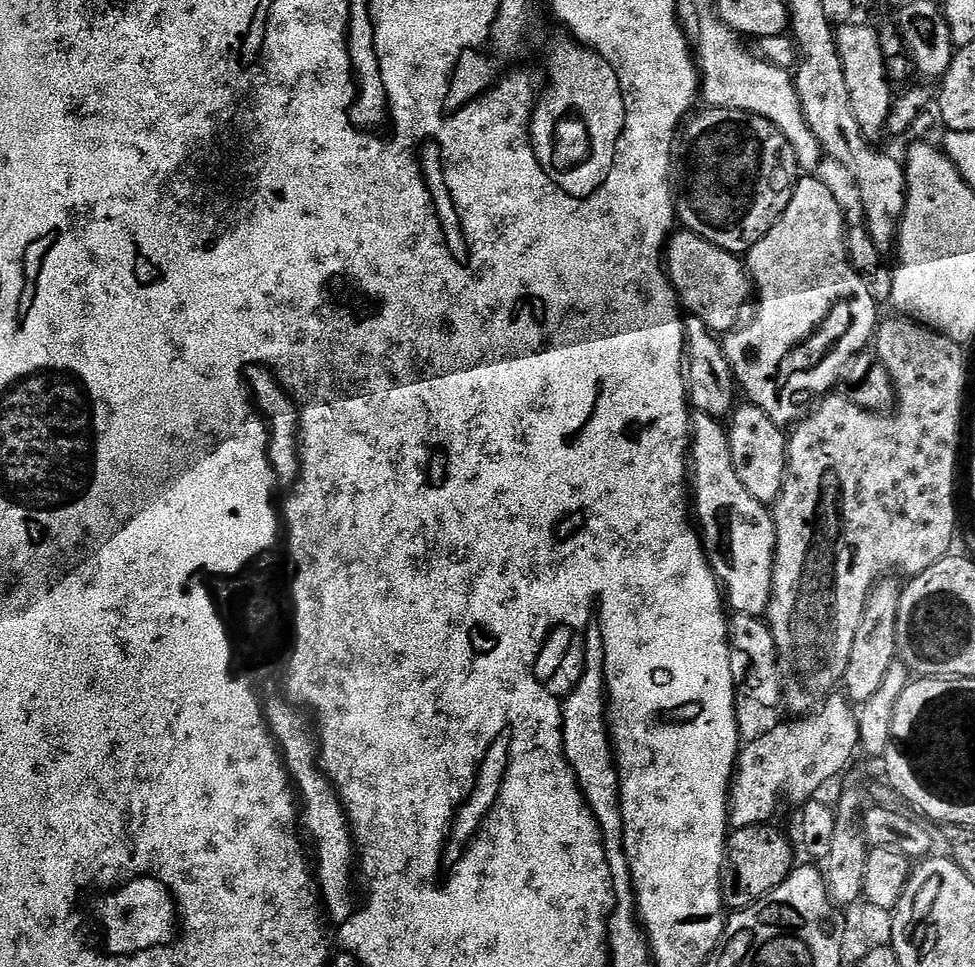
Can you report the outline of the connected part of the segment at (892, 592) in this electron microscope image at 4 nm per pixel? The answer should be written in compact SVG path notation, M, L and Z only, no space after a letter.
M885 578L872 589L872 595L868 597L866 610L862 614L862 626L858 626L854 646L850 649L850 666L846 666L842 685L843 691L853 705L862 706L873 697L885 681L890 666L897 663L896 643L901 591L901 581L896 581L896 578Z

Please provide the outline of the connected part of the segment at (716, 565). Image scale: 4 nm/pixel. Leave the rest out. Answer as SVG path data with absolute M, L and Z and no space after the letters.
M697 411L692 418L690 476L694 481L694 516L698 521L698 531L704 541L704 550L712 564L712 571L716 573L716 578L722 585L727 607L733 613L742 616L763 617L772 600L772 579L776 561L776 521L766 505L758 502L758 498L754 498L754 494L750 494L746 486L742 486L738 470L734 470L728 429L717 417L709 416L707 412Z

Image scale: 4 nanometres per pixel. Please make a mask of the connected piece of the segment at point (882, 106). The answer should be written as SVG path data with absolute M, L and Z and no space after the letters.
M844 24L835 29L836 49L842 58L842 70L846 74L846 90L850 90L850 102L854 106L854 118L862 126L862 134L876 142L885 135L888 115L894 99L890 83L890 68L880 45L880 32L864 24Z

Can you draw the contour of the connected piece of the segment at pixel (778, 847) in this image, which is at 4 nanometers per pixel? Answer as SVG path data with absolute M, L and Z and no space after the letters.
M755 824L749 828L737 828L729 835L722 877L724 903L729 909L749 908L755 900L782 886L784 879L792 873L797 863L796 852L787 834L772 827Z

